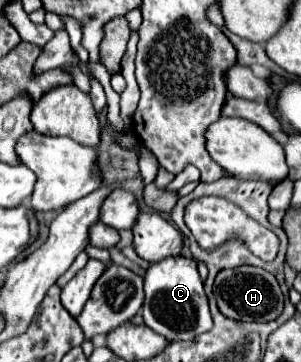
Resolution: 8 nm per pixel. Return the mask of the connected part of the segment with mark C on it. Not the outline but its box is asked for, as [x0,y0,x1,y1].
[143,256,213,342]

